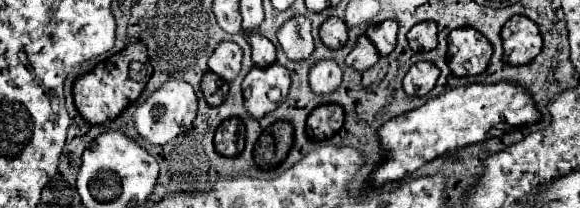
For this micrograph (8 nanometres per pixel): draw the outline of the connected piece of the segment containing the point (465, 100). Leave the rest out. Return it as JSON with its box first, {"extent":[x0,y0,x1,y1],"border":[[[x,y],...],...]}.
{"extent":[373,81,541,185],"border":[[[515,81],[473,83],[445,91],[439,97],[427,101],[423,107],[395,117],[379,129],[379,141],[387,149],[389,157],[373,173],[373,185],[399,181],[447,151],[491,137],[501,137],[519,125],[537,123],[539,119],[541,113],[537,111],[531,93],[525,85]]]}

